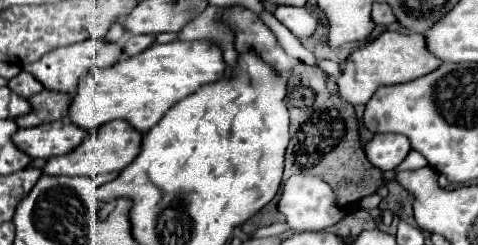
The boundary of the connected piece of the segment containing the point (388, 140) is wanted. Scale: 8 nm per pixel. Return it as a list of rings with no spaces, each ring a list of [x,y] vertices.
[[[377,133],[365,145],[367,159],[381,171],[395,169],[407,157],[409,151],[411,147],[407,137],[397,133]]]

